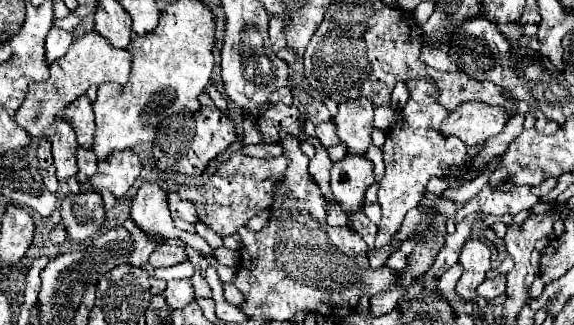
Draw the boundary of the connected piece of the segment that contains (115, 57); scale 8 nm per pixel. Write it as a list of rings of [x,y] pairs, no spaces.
[[[86,31],[74,39],[68,53],[62,59],[50,63],[50,77],[40,83],[40,89],[28,89],[28,95],[20,109],[16,111],[16,123],[24,127],[32,137],[42,137],[44,131],[52,125],[54,117],[74,99],[78,99],[90,85],[100,85],[106,81],[126,83],[130,75],[130,51],[110,47],[96,31]]]

